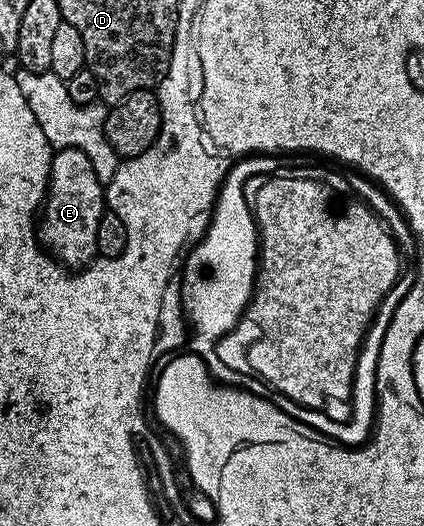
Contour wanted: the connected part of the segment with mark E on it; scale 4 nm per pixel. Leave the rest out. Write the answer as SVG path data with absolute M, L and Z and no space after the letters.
M78 149L55 150L48 176L48 193L38 221L40 244L69 270L89 265L97 256L98 225L105 212L106 185L98 179L90 159Z

